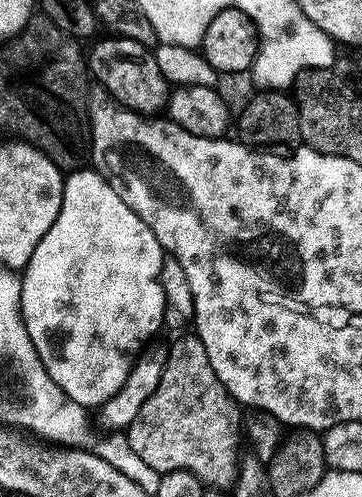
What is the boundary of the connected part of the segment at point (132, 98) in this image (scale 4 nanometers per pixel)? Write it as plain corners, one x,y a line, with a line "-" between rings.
125,38
102,40
90,52
90,68
99,85
105,88
124,108
143,114
158,114
167,107
168,85
160,66
156,66
153,51
140,42

